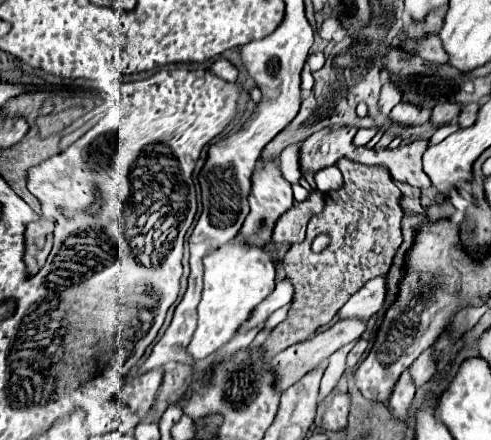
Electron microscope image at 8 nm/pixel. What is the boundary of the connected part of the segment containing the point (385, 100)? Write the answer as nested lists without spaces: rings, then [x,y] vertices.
[[[389,82],[383,84],[381,96],[379,96],[379,110],[381,110],[381,114],[389,116],[393,106],[399,104],[399,102],[401,102],[401,92],[397,92],[397,88],[393,88]]]

